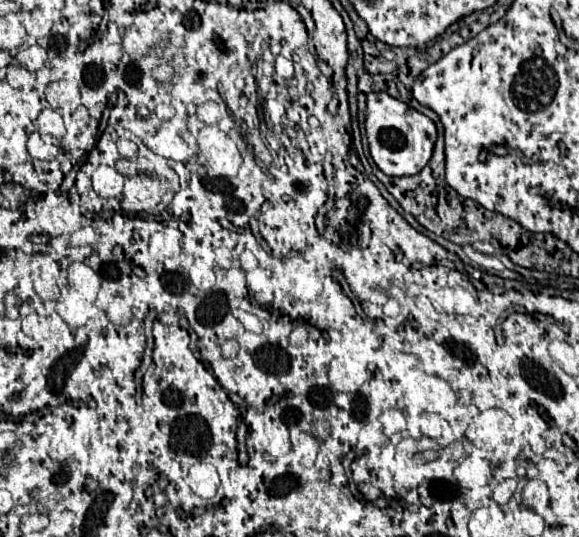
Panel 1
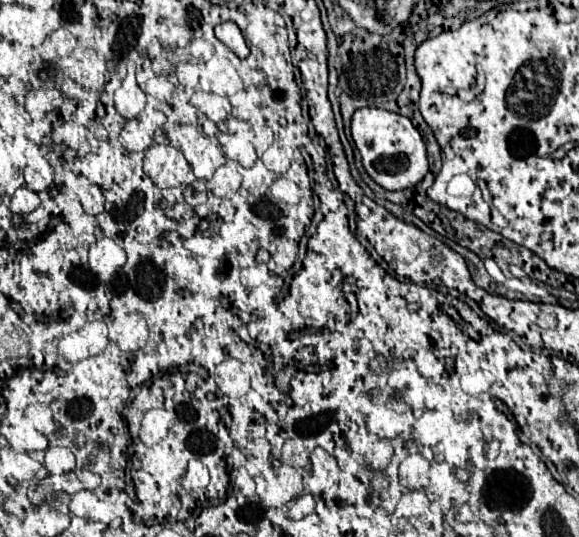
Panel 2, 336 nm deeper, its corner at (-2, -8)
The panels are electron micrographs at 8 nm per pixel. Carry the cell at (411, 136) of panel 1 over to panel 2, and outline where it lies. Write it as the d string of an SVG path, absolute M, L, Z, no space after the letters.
M365 107L357 109L351 119L351 135L355 147L361 153L361 161L369 177L387 191L401 191L417 185L425 173L429 171L427 155L425 155L425 141L413 123L393 111Z

